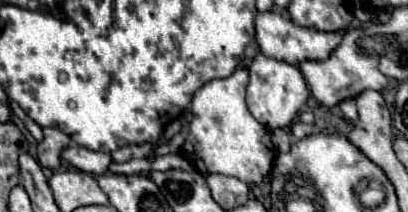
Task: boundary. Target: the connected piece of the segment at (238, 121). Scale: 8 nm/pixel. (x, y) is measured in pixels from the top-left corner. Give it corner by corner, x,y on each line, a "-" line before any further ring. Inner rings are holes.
237,68
227,78
207,82
193,96
191,102
193,120
189,136
183,144
183,152
203,176
217,172
225,176
235,176
245,184
261,184
273,168
275,152
271,144
271,132
263,124
259,124
247,110
245,104
247,82
249,70

